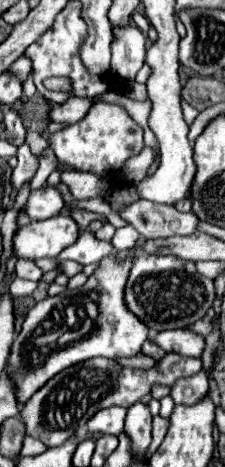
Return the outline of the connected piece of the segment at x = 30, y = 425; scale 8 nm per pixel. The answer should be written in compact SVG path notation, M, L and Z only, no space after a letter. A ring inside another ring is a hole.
M166 354L160 364L156 364L150 370L136 370L136 368L120 368L110 358L92 358L80 364L74 364L72 368L60 372L60 376L54 376L20 408L20 416L26 426L26 436L42 440L48 448L64 444L74 434L82 436L86 434L86 422L92 414L96 414L102 408L110 406L122 406L130 408L136 404L144 394L150 394L150 388L154 382L172 386L178 378L192 376L202 370L200 358L186 358L180 354Z

